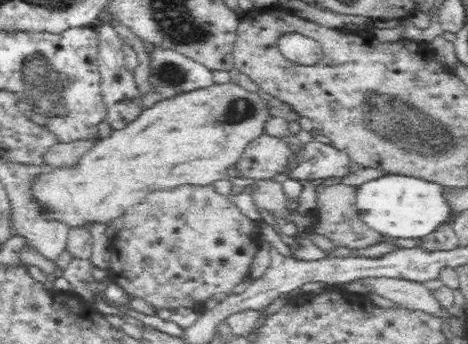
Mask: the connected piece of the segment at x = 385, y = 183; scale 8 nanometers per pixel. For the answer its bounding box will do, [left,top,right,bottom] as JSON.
[353,174,450,240]

